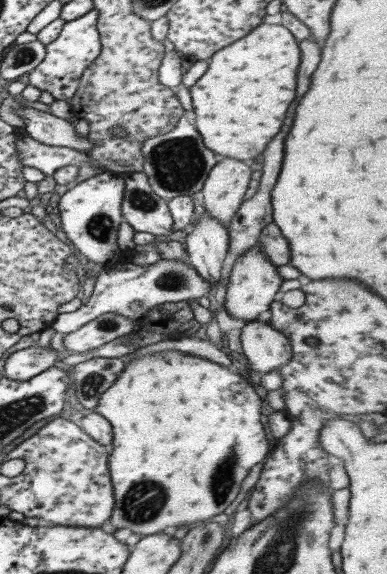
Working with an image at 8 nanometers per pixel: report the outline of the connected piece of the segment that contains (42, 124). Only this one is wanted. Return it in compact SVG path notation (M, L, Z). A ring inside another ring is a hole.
M24 106L16 109L16 114L24 119L24 133L37 143L69 147L86 154L92 148L92 143L86 137L79 137L66 119Z

